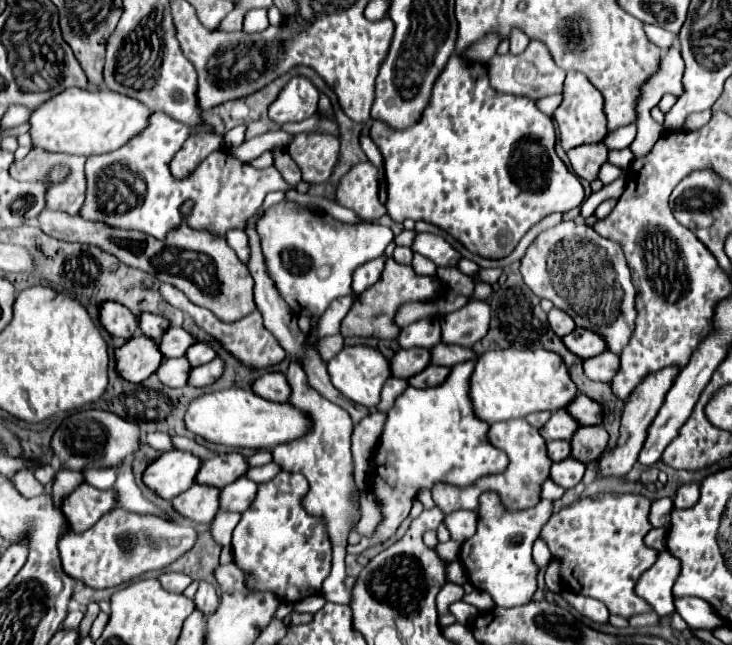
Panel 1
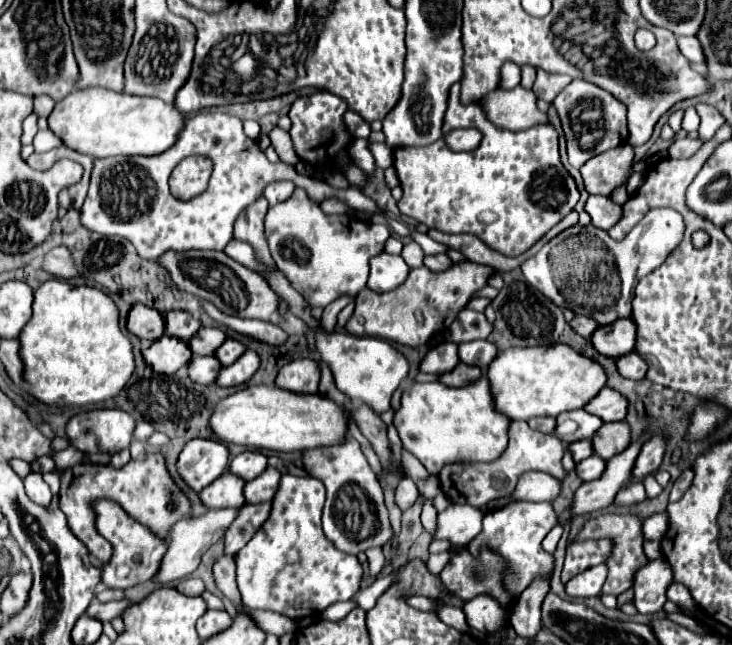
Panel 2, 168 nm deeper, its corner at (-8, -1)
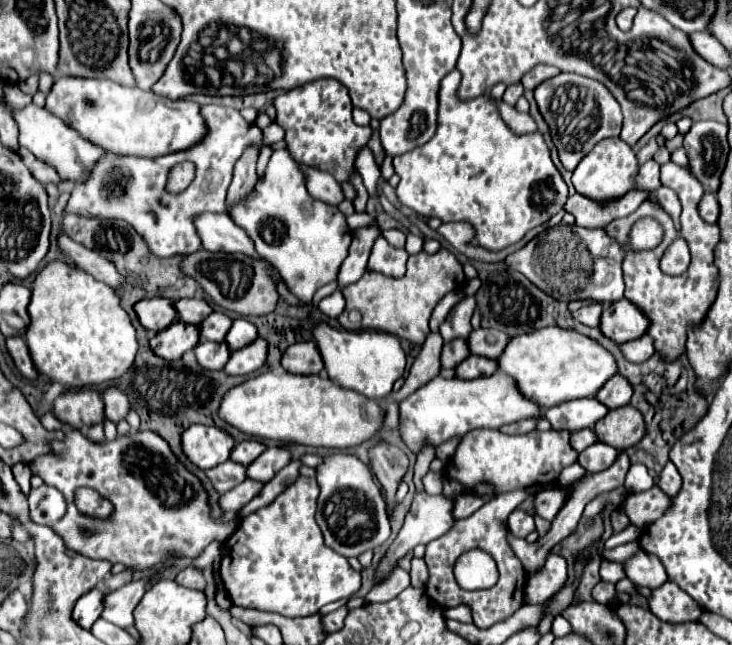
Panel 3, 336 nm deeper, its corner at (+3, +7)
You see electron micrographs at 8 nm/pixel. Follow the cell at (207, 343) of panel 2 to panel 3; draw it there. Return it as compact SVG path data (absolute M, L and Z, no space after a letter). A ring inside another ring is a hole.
M214 311L200 323L200 337L206 341L224 341L224 333L232 327L232 319L224 313Z

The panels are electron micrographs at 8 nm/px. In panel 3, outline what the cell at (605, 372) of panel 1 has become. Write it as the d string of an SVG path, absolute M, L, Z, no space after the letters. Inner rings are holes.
M642 335L640 339L622 343L620 347L622 347L624 357L626 357L630 363L642 363L642 361L646 361L648 357L654 355L654 341L652 341L650 335Z

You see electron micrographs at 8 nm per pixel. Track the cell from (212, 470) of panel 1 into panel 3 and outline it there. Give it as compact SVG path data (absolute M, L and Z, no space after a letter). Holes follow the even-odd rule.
M250 439L250 441L244 441L244 443L236 445L234 451L232 451L232 455L230 455L230 459L236 461L236 463L242 463L242 465L250 465L264 451L266 451L266 445L262 445L260 441Z

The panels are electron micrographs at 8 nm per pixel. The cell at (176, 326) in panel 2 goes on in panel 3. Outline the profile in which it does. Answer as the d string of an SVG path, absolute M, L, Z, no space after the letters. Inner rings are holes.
M180 299L174 303L176 311L178 311L178 319L198 325L200 321L204 321L204 317L208 317L212 313L212 307L204 301L204 299Z

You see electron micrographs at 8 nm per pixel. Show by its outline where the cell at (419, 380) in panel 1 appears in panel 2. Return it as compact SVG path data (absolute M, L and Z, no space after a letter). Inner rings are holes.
M459 363L453 373L443 373L439 375L439 381L447 387L461 387L461 385L469 385L471 381L475 381L477 377L481 377L483 371L477 369L477 367L471 367L471 365L465 365L465 363Z

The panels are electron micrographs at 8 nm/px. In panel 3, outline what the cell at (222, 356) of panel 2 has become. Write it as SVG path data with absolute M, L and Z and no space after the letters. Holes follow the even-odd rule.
M236 319L234 325L232 325L232 329L226 335L226 343L228 343L228 347L232 351L242 349L242 347L250 345L256 339L258 339L258 329L256 329L256 325L252 325L246 319Z

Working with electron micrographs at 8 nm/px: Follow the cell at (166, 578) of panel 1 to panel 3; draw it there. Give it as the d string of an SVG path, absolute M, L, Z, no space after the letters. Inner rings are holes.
M194 565L184 567L178 575L176 575L176 583L182 587L190 587L190 589L204 589L206 587L206 579L202 575L200 569L196 569Z

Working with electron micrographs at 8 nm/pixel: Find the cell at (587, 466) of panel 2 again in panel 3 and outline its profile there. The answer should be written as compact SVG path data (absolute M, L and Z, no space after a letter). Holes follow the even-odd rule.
M594 443L590 445L588 449L584 449L578 457L578 463L588 471L588 473L594 473L594 471L604 471L608 469L616 457L620 455L622 451L612 447L612 445L606 445L606 443Z

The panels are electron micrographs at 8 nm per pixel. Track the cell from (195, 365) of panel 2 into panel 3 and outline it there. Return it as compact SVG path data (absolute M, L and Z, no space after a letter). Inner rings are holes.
M204 341L194 351L198 357L198 363L206 369L224 369L224 365L230 359L230 349L228 345L224 345L224 341L222 343Z

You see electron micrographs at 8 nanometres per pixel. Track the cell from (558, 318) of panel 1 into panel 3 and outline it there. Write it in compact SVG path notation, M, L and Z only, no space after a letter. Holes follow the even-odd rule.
M592 303L592 305L588 305L588 307L582 307L582 309L574 311L572 315L574 315L574 319L578 319L578 321L584 323L584 325L598 327L598 325L600 325L600 315L602 315L602 311L604 311L604 305Z

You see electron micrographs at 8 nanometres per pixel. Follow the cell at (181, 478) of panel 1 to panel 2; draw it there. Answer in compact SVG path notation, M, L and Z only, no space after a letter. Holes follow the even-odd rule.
M211 439L189 441L177 459L177 471L193 491L201 491L209 483L213 483L227 471L227 465L227 447Z

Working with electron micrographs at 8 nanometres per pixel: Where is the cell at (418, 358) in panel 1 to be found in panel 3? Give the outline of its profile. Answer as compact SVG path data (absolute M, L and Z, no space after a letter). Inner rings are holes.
M456 339L450 343L444 343L442 349L442 367L444 369L454 369L458 367L466 357L468 357L468 343L466 339Z

